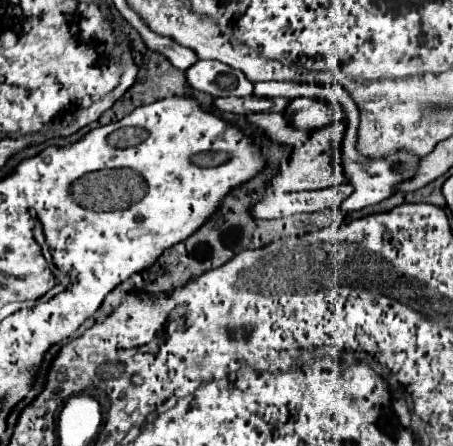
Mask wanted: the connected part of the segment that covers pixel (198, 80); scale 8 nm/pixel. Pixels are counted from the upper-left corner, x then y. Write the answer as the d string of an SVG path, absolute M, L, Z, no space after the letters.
M198 60L186 70L186 80L192 88L218 96L252 96L252 82L236 68L218 60Z

